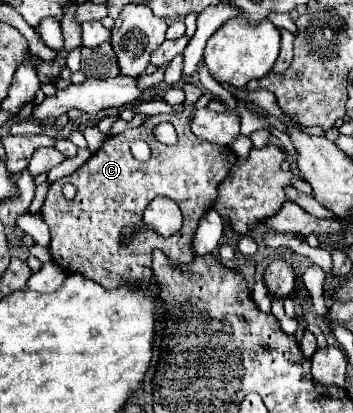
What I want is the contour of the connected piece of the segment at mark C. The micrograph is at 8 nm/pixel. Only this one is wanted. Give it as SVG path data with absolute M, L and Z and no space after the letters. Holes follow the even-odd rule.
M185 84L183 90L187 98L181 114L149 116L139 128L105 138L103 146L77 172L51 184L45 204L41 206L41 218L51 230L51 258L65 274L81 274L95 280L103 288L113 290L125 282L149 284L153 278L151 252L155 248L161 248L179 264L189 264L195 260L191 242L199 218L213 208L217 200L217 186L233 168L237 154L231 148L205 144L189 132L189 112L195 112L193 102L201 96L201 90L193 84ZM163 120L177 128L179 140L175 146L165 146L153 136L153 128ZM135 138L149 144L151 158L147 162L135 160L129 152L129 142ZM67 182L77 186L77 196L73 200L65 200L61 194L61 186ZM155 196L167 196L181 208L183 228L175 236L157 236L157 232L143 222L143 212ZM125 228L133 228L135 234L123 244L121 234Z

